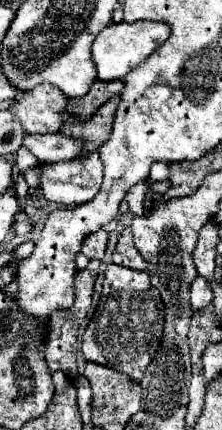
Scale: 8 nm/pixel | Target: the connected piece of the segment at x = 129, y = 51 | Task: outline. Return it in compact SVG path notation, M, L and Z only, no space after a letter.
M137 20L133 24L119 22L119 24L107 26L93 42L93 62L97 66L99 80L103 82L121 80L129 70L133 70L151 52L155 52L167 40L167 36L171 36L171 26L155 20Z

